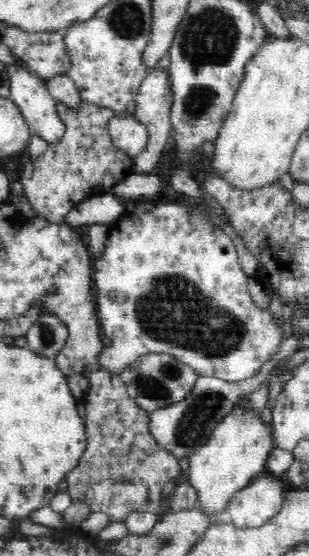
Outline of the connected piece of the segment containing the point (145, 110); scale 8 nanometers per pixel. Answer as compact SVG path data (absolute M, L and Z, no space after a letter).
M156 67L150 69L150 73L142 82L134 102L136 103L135 117L147 128L149 141L142 153L133 159L132 171L140 174L151 174L151 171L157 167L161 153L163 153L163 149L165 149L165 145L167 145L169 137L171 137L169 111L171 111L174 98L168 72L157 70Z

